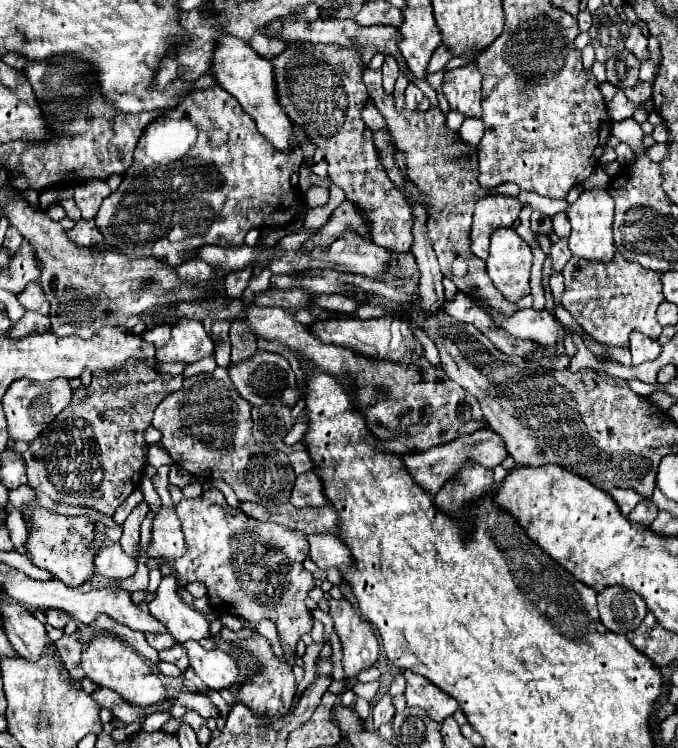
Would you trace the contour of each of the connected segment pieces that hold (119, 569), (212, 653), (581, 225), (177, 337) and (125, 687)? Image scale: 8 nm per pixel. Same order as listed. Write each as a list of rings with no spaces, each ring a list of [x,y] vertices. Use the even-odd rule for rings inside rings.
[[[105,538],[101,552],[95,558],[95,566],[97,566],[97,574],[123,580],[123,578],[129,578],[135,574],[137,562],[131,560],[131,556],[121,550],[119,542],[111,542]],[[129,568],[131,568],[131,572],[129,572]]]
[[[187,642],[183,644],[187,654],[189,654],[189,662],[195,670],[195,674],[203,680],[203,684],[211,690],[227,690],[231,686],[239,686],[243,682],[247,682],[247,674],[245,670],[241,670],[227,652],[223,650],[203,650],[199,642]]]
[[[607,188],[583,190],[581,196],[565,210],[567,218],[573,226],[571,236],[569,236],[569,250],[573,252],[573,256],[579,256],[585,260],[599,260],[605,264],[607,264],[607,260],[611,260],[611,256],[615,254],[613,232],[611,232],[613,210],[615,210],[615,200]]]
[[[179,320],[173,324],[171,340],[157,350],[157,362],[183,362],[193,364],[205,356],[213,356],[215,346],[197,320]]]
[[[101,632],[91,638],[87,650],[81,654],[81,668],[85,670],[85,676],[91,678],[95,684],[115,690],[131,704],[147,706],[147,704],[159,704],[159,700],[167,698],[163,682],[155,672],[151,672],[147,660],[135,648],[131,648],[127,642],[119,640],[113,634]]]

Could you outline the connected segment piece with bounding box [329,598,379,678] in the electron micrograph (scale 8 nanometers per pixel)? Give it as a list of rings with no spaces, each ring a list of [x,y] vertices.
[[[345,598],[329,600],[329,616],[335,622],[335,634],[343,646],[345,676],[353,678],[361,670],[371,668],[379,656],[379,642],[371,632],[371,626],[353,610]]]

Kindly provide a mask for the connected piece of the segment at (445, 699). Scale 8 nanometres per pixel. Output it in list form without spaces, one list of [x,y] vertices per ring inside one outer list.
[[[403,672],[403,674],[407,680],[407,690],[405,690],[407,706],[419,706],[419,708],[427,710],[427,714],[435,722],[443,722],[447,716],[451,716],[459,708],[455,698],[451,698],[443,690],[435,688],[435,684],[431,684],[423,676],[413,674],[413,672]]]

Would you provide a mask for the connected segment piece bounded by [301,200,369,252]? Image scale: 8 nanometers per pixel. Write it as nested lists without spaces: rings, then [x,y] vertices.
[[[345,200],[331,216],[331,220],[317,232],[313,234],[311,238],[307,238],[301,246],[301,252],[309,252],[313,248],[327,248],[331,246],[347,228],[355,228],[361,236],[367,236],[369,238],[369,232],[367,232],[367,222],[363,220],[363,214],[349,202]]]

